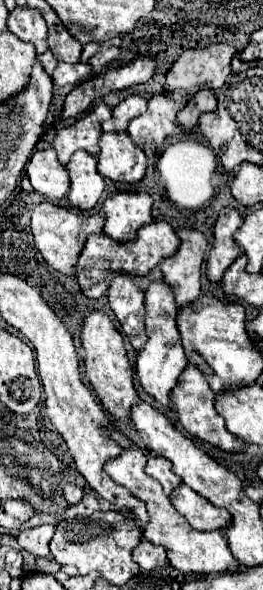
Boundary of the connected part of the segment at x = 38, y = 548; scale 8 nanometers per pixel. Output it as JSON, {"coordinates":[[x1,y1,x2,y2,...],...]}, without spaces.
{"coordinates":[[42,524,32,530,22,530,16,536,16,540,26,552,30,552,34,556,48,556,50,554,48,544,50,544,52,536,54,536,54,524]]}

